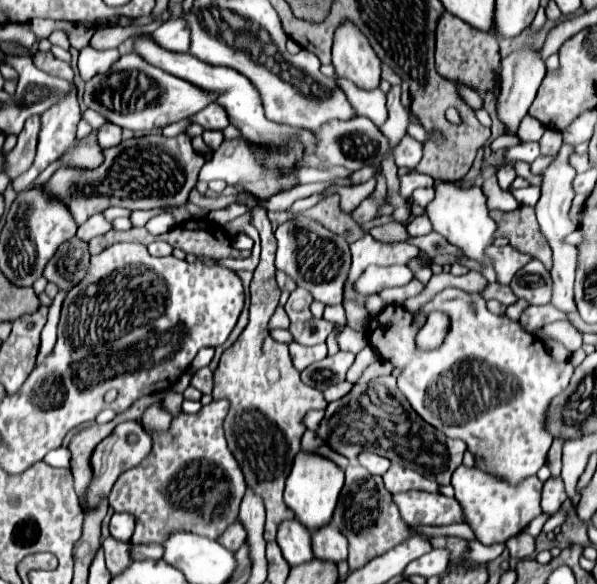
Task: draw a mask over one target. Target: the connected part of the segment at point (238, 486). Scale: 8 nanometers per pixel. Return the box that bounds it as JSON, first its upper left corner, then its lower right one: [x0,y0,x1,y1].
[110,400,246,544]

